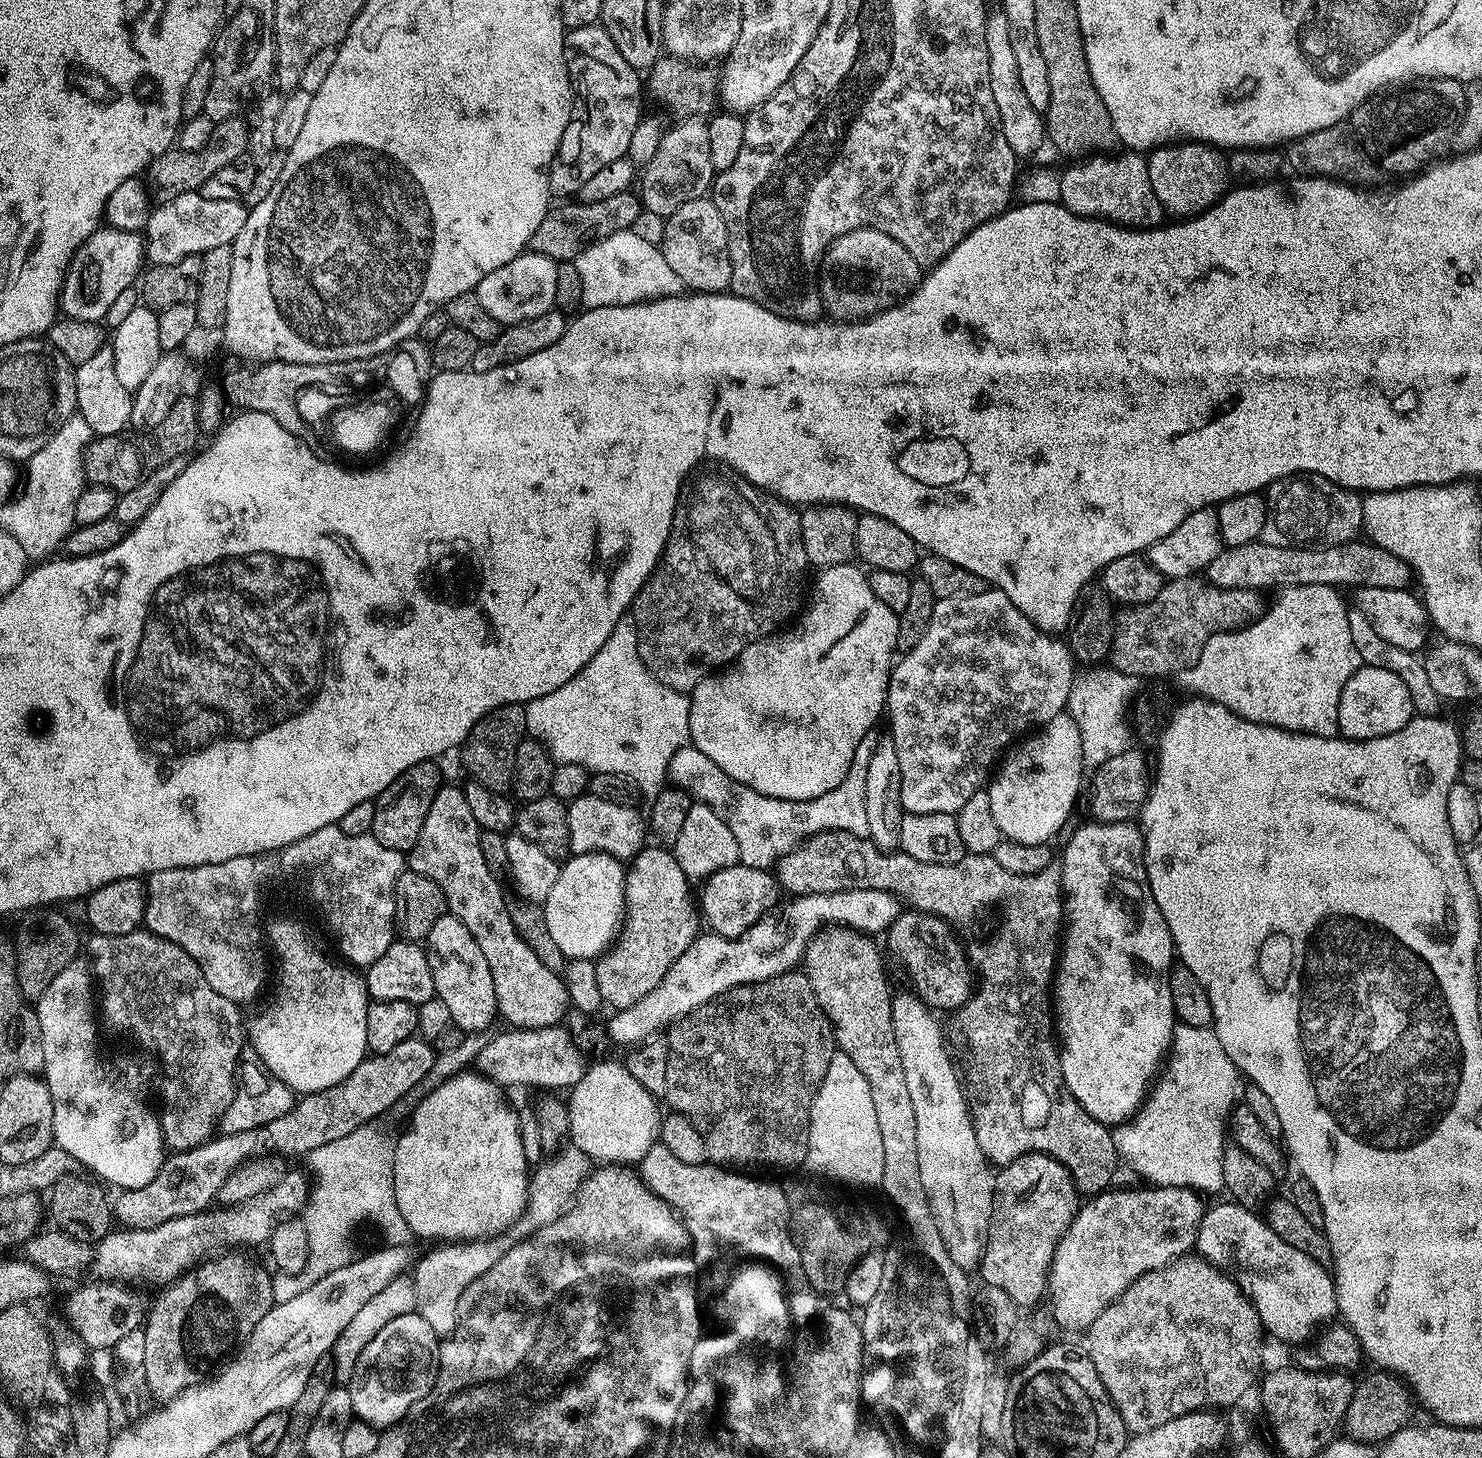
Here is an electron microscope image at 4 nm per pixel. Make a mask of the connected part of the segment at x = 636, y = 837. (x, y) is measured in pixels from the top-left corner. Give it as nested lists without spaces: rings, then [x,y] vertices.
[[[585,794],[576,800],[567,801],[569,838],[568,847],[575,855],[587,852],[605,852],[615,860],[631,861],[633,856],[645,847],[646,820],[643,815],[635,812],[632,804],[615,804],[602,798]]]

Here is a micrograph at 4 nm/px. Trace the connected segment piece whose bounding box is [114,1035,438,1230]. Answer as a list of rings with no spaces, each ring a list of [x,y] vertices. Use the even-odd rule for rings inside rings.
[[[419,1035],[406,1038],[406,1042],[401,1042],[399,1046],[394,1046],[394,1050],[386,1050],[386,1054],[369,1054],[364,1057],[364,1061],[342,1082],[330,1086],[326,1090],[309,1092],[301,1095],[293,1103],[292,1109],[282,1118],[274,1118],[274,1122],[266,1122],[266,1126],[255,1128],[254,1130],[242,1130],[241,1132],[230,1132],[227,1134],[217,1134],[208,1141],[207,1144],[200,1144],[196,1148],[187,1148],[184,1152],[175,1153],[174,1158],[165,1159],[163,1166],[154,1174],[151,1182],[146,1182],[146,1186],[137,1188],[126,1188],[119,1193],[120,1196],[114,1200],[114,1216],[120,1220],[125,1229],[131,1228],[153,1228],[162,1226],[164,1222],[170,1222],[174,1218],[186,1218],[192,1214],[198,1214],[209,1207],[208,1203],[216,1200],[218,1190],[222,1190],[222,1184],[231,1175],[234,1175],[239,1168],[245,1164],[255,1161],[257,1158],[285,1158],[284,1156],[307,1157],[309,1152],[318,1150],[320,1146],[326,1146],[328,1142],[334,1142],[338,1138],[346,1138],[354,1130],[371,1125],[372,1120],[379,1118],[383,1112],[388,1112],[403,1096],[408,1096],[420,1083],[431,1077],[432,1067],[436,1061],[438,1053],[431,1044],[427,1044]]]

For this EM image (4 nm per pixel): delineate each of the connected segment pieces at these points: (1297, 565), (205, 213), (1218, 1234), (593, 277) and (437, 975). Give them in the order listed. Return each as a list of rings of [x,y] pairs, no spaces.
[[[1371,542],[1339,544],[1330,548],[1287,548],[1254,543],[1224,548],[1206,569],[1211,587],[1263,593],[1263,588],[1309,588],[1330,586],[1337,590],[1352,588],[1408,588],[1414,573],[1408,563]]]
[[[200,191],[184,193],[164,203],[157,203],[152,213],[148,215],[148,225],[144,228],[142,239],[144,241],[144,254],[149,265],[169,264],[178,262],[187,256],[200,256],[205,252],[214,250],[214,246],[232,245],[242,234],[242,226],[246,226],[248,208],[241,201],[231,200],[225,202],[218,198],[206,198]]]
[[[1233,1200],[1225,1201],[1213,1207],[1211,1205],[1200,1220],[1194,1241],[1197,1253],[1221,1271],[1234,1272],[1236,1284],[1255,1306],[1261,1327],[1267,1333],[1269,1331],[1280,1341],[1290,1344],[1298,1344],[1308,1339],[1316,1327],[1326,1323],[1333,1316],[1335,1318],[1339,1311],[1333,1275],[1325,1265],[1318,1263],[1308,1254],[1303,1254],[1302,1250],[1295,1249],[1294,1246],[1279,1238],[1257,1211],[1242,1207]]]
[[[630,230],[610,234],[610,238],[602,238],[586,250],[582,250],[575,258],[575,266],[582,277],[582,294],[584,308],[601,308],[602,306],[630,306],[641,304],[643,300],[657,300],[663,296],[679,296],[682,285],[678,274],[666,262],[659,247],[643,238],[638,238]]]
[[[451,914],[438,918],[426,939],[426,951],[430,962],[430,974],[434,974],[435,999],[446,1002],[454,1022],[465,1034],[484,1034],[491,1026],[492,1019],[497,1019],[496,995],[494,994],[494,978],[490,974],[490,965],[486,962],[478,942],[474,942],[474,934],[466,930],[466,926],[456,916]]]

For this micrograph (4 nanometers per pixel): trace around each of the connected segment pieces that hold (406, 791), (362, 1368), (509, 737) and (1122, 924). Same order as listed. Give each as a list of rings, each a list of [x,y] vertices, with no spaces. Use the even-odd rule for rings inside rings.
[[[431,760],[418,766],[410,766],[410,770],[394,778],[394,782],[390,782],[390,786],[386,786],[386,790],[382,790],[382,794],[376,797],[374,826],[370,835],[382,842],[382,846],[407,854],[418,842],[418,834],[422,834],[422,822],[426,822],[426,813],[434,803],[434,794],[438,794],[442,787],[442,779],[440,780],[440,772],[436,766]]]
[[[415,1311],[386,1322],[370,1341],[370,1346],[362,1350],[362,1358],[358,1358],[358,1366],[354,1366],[354,1374],[346,1386],[355,1419],[365,1420],[377,1430],[391,1428],[414,1402],[430,1394],[439,1367],[440,1340],[434,1330],[430,1330],[426,1318]]]
[[[507,704],[490,710],[470,730],[464,739],[464,768],[471,779],[477,780],[486,790],[507,793],[516,779],[516,755],[518,746],[526,738],[526,714],[524,705]]]
[[[1092,822],[1088,824],[1069,838],[1068,845],[1064,848],[1064,860],[1059,861],[1064,897],[1063,919],[1066,921],[1066,927],[1062,932],[1062,947],[1058,952],[1058,963],[1050,989],[1050,999],[1054,1005],[1054,1028],[1058,1033],[1060,1065],[1070,1094],[1074,1094],[1074,1098],[1084,1108],[1084,1112],[1090,1114],[1098,1122],[1109,1126],[1119,1126],[1131,1121],[1141,1111],[1142,1105],[1169,1055],[1172,1037],[1176,1034],[1178,1021],[1170,998],[1170,978],[1168,977],[1174,967],[1174,949],[1172,935],[1166,926],[1166,918],[1162,918],[1162,914],[1158,910],[1158,902],[1154,902],[1146,878],[1141,829],[1132,822],[1111,826],[1097,826]]]

